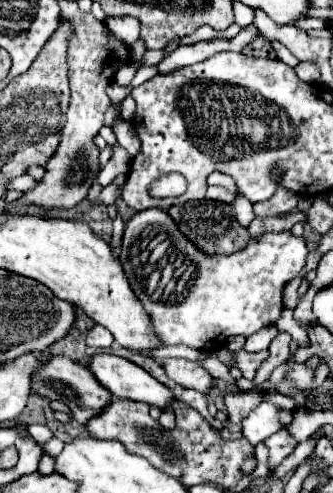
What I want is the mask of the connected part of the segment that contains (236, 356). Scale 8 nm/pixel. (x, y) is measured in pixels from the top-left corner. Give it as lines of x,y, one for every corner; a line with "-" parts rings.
237,350
237,352
231,352
233,354
233,364
241,370
243,378
251,380
255,376
255,370
257,366
269,356
267,350
259,350
259,352
247,352
247,350

